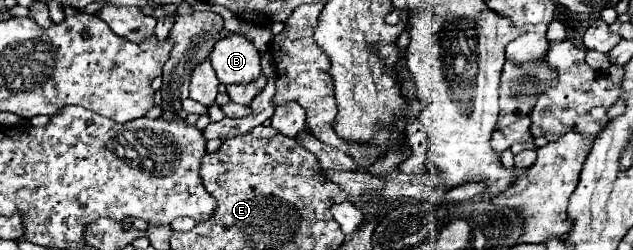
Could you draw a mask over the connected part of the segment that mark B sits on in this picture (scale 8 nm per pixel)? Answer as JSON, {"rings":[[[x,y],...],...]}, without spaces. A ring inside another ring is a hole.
{"rings":[[[239,34],[219,40],[209,60],[221,84],[245,84],[253,82],[261,74],[259,52],[245,36]]]}

